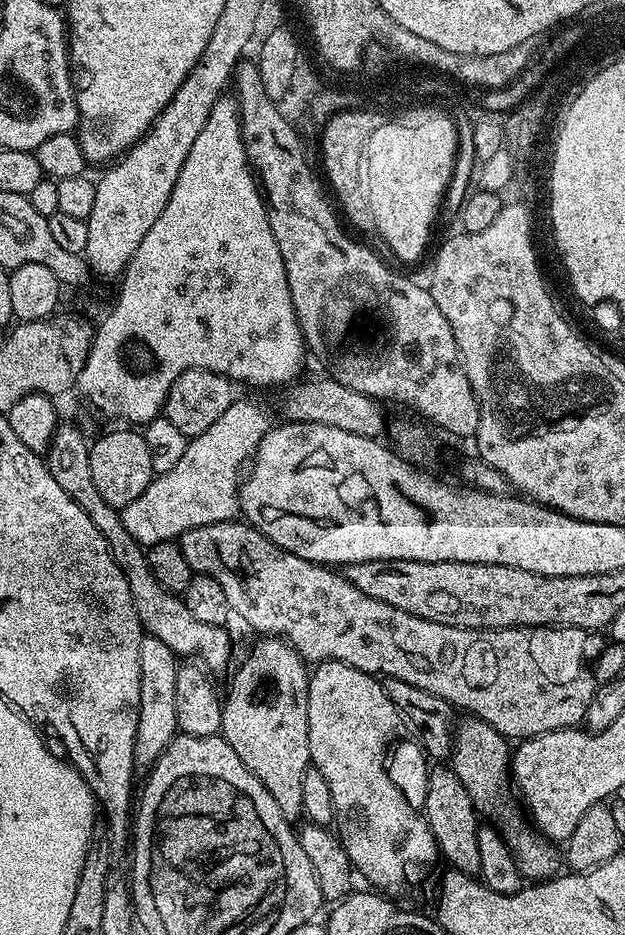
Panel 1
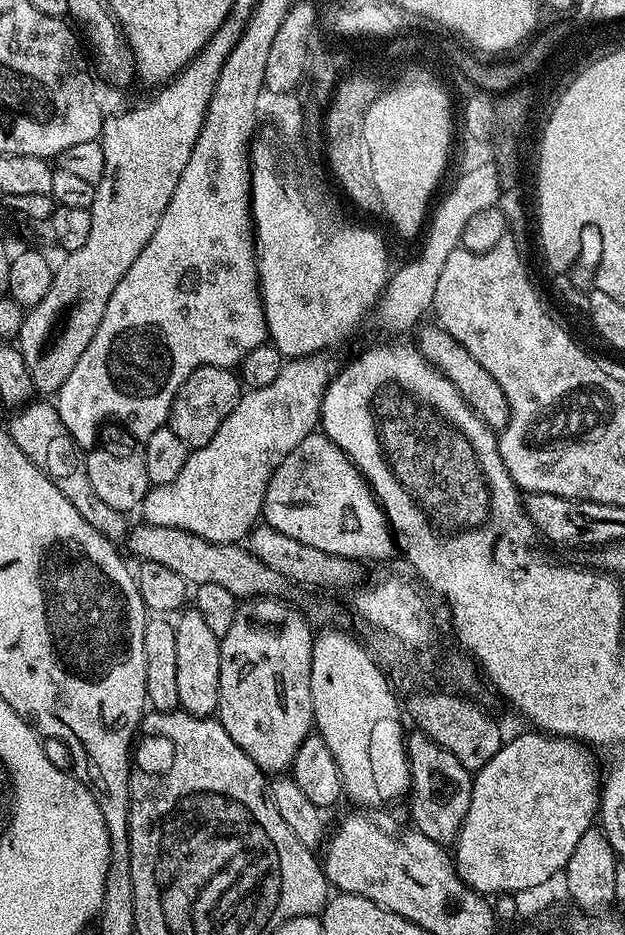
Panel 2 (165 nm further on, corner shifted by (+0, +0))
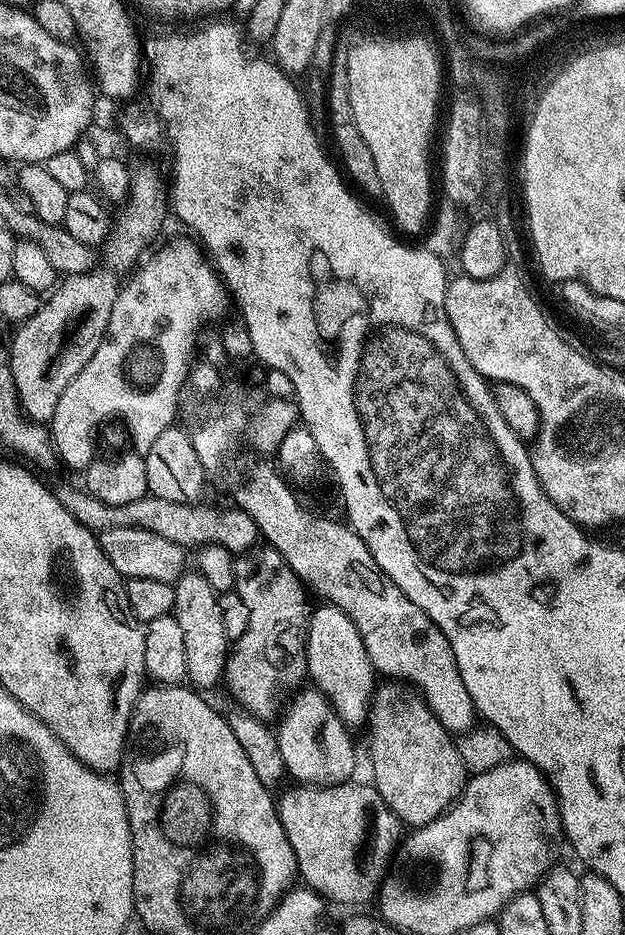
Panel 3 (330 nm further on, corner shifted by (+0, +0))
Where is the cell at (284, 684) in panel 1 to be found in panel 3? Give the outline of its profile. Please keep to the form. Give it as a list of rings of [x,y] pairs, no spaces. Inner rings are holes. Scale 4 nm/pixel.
[[[271,546],[260,547],[249,548],[248,551],[239,553],[232,561],[236,575],[234,590],[242,598],[242,602],[246,602],[246,606],[250,610],[250,622],[246,626],[246,634],[242,634],[242,638],[238,638],[231,645],[228,665],[224,667],[223,679],[226,684],[228,680],[228,686],[237,699],[235,701],[242,706],[276,704],[280,699],[283,701],[289,693],[301,687],[300,679],[305,679],[308,670],[306,633],[310,612],[309,609],[304,609],[308,604],[307,598],[304,597],[305,585],[294,574],[294,570],[286,562],[286,558],[282,558],[282,554],[278,554],[278,550],[274,550]]]

